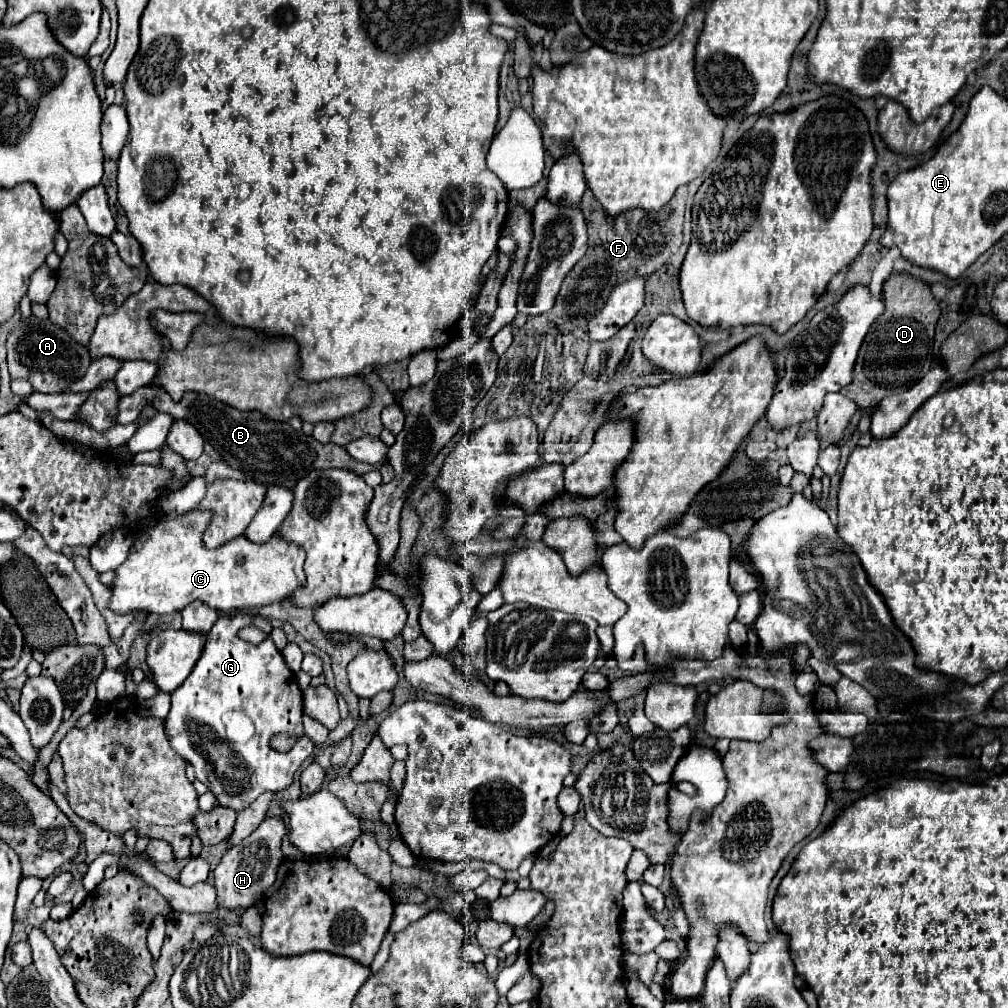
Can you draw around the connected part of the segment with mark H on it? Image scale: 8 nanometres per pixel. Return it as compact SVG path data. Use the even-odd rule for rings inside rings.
M267 818L241 844L227 850L227 854L221 858L221 862L213 870L215 888L219 892L219 902L223 908L229 908L229 910L249 908L265 896L267 888L277 878L279 864L283 862L281 840L283 840L283 820L281 818Z

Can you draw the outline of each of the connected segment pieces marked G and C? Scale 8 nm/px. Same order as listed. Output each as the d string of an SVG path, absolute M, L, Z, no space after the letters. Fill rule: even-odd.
M237 614L237 616L219 616L205 640L205 650L201 652L193 672L185 682L171 694L171 710L165 718L165 734L173 750L195 768L197 780L201 780L219 800L221 806L243 810L253 804L263 792L281 792L285 790L295 772L303 766L305 760L315 752L311 738L301 736L299 742L287 752L275 752L269 746L273 734L301 734L303 732L303 696L297 686L295 674L287 668L281 652L271 640L273 626L255 614ZM253 624L261 628L267 638L261 644L249 644L237 636L237 630Z
M191 510L187 514L161 520L151 532L141 534L129 548L127 560L115 570L115 580L111 584L111 610L119 614L127 612L147 612L147 614L173 614L181 612L187 604L201 600L203 604L215 608L217 612L239 612L245 608L255 608L271 602L285 600L293 590L303 586L303 550L291 542L283 542L277 534L267 544L255 544L245 536L239 536L215 550L203 546L203 530L211 520L211 512Z

